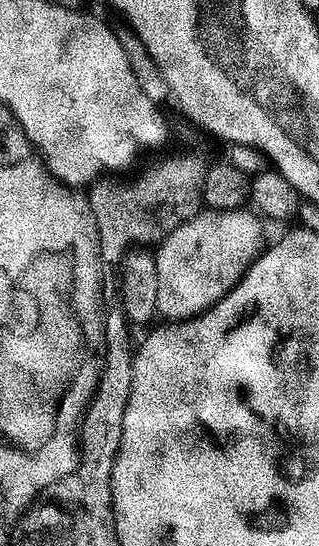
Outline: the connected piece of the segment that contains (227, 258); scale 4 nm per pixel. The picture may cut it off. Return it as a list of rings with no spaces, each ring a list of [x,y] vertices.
[[[235,208],[225,212],[202,210],[194,218],[177,225],[165,240],[159,241],[154,252],[158,266],[157,313],[161,317],[164,316],[165,321],[175,322],[200,316],[207,308],[215,306],[248,273],[249,266],[260,255],[262,245],[265,243],[264,228],[260,223],[262,223],[261,217],[255,211]]]

